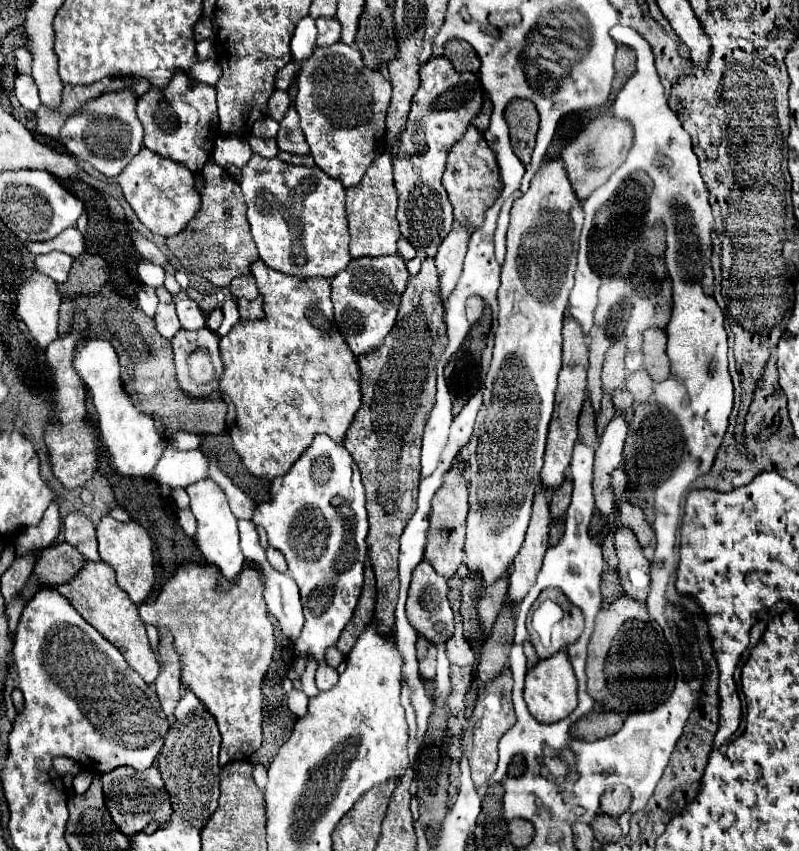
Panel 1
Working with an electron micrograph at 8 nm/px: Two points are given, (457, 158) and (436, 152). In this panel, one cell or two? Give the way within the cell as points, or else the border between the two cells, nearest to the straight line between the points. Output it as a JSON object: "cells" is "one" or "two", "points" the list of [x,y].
{"cells":"two","points":[[448,197],[446,189],[442,184],[448,152],[455,141],[462,139],[463,133],[466,133],[469,125],[471,125]]}

